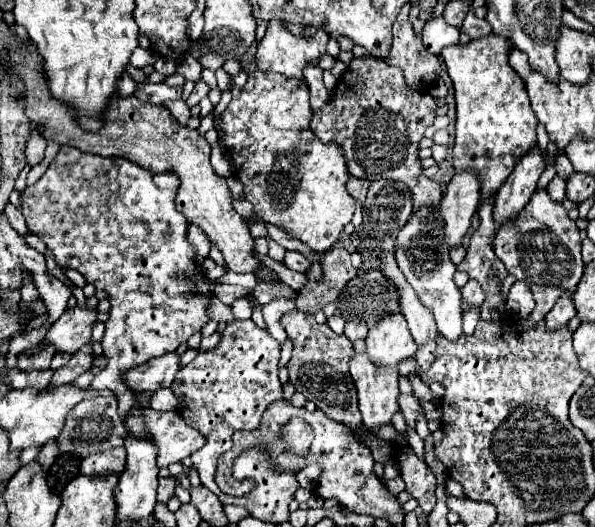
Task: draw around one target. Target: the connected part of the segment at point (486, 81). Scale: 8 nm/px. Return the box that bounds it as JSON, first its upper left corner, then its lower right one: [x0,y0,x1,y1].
[441,35,537,199]

